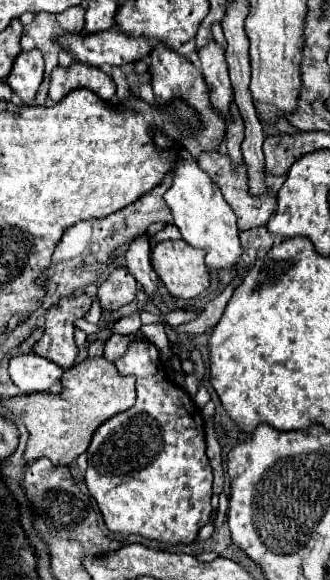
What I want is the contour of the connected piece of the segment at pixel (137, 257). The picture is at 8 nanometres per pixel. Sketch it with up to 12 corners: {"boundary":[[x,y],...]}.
{"boundary":[[145,233],[129,243],[125,267],[155,295],[159,279],[151,267]]}

